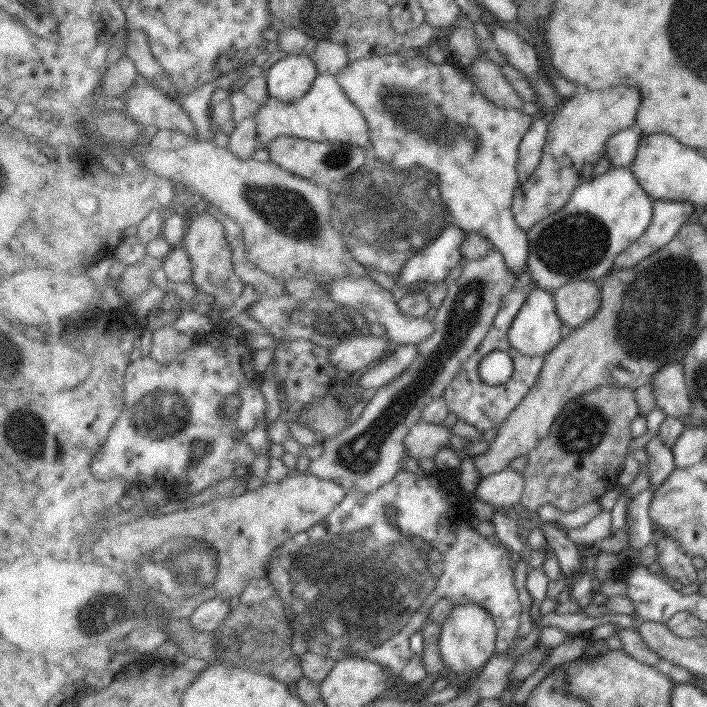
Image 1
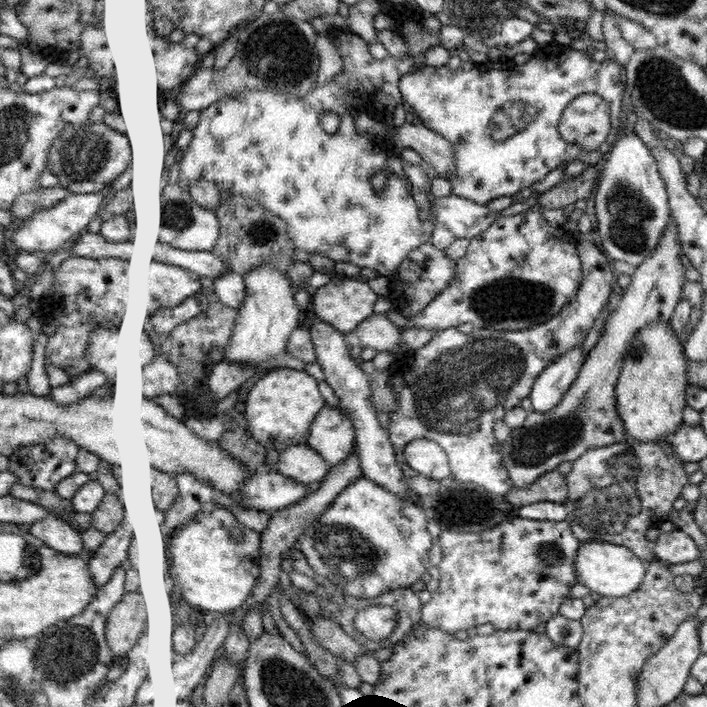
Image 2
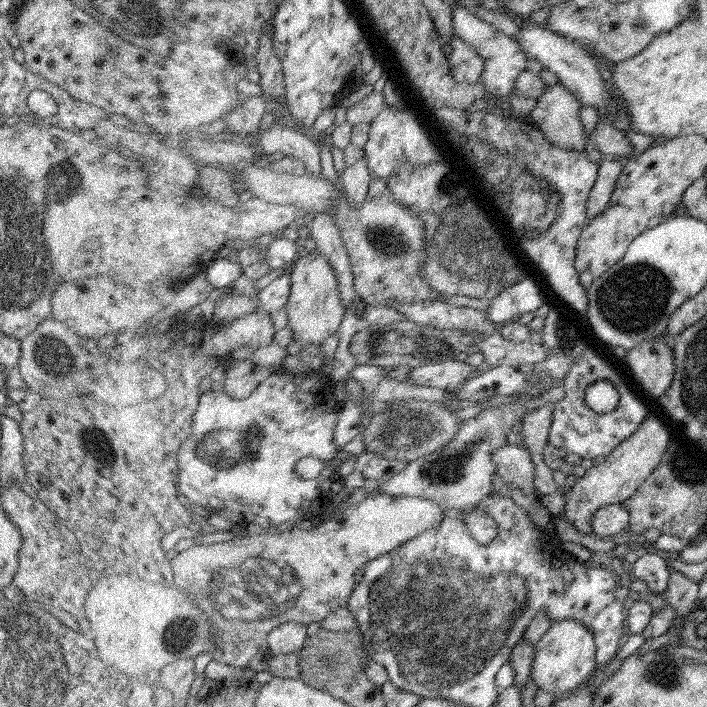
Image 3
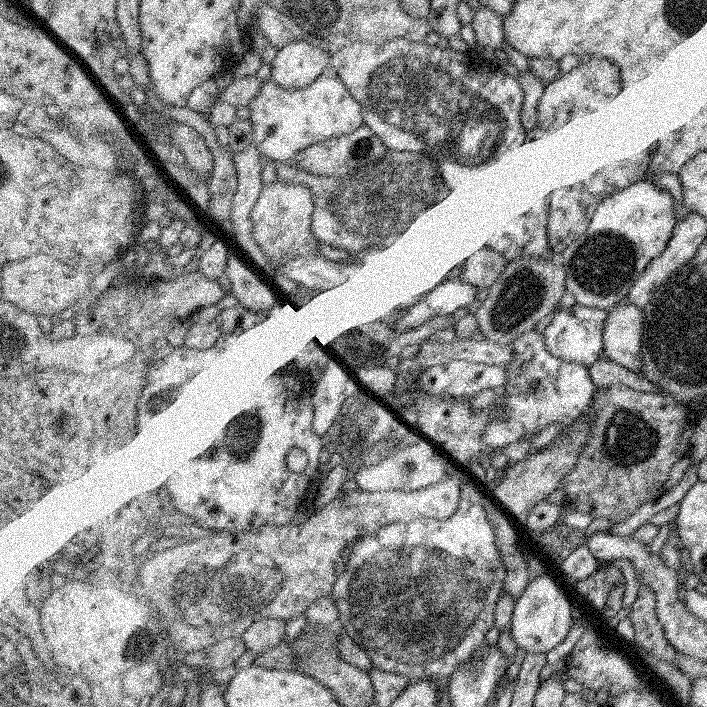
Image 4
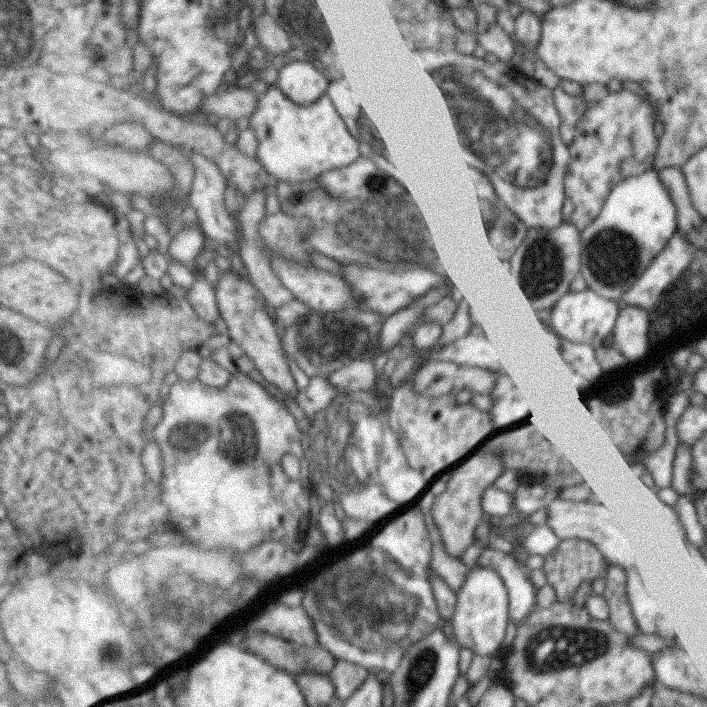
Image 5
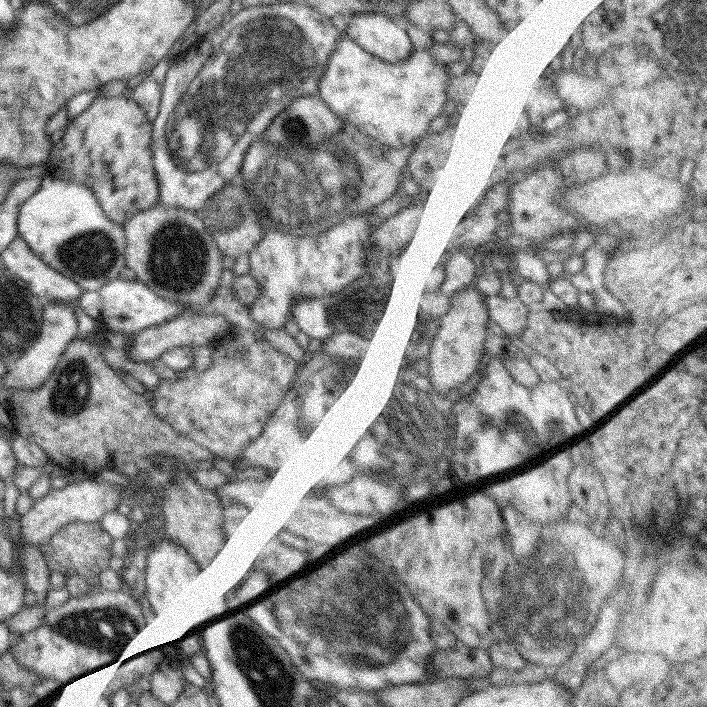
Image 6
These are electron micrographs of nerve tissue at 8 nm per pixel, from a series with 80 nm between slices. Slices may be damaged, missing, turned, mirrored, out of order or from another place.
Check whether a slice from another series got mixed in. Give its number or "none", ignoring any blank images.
2

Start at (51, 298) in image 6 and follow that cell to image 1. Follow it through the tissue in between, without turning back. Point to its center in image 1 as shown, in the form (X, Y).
(670, 217)

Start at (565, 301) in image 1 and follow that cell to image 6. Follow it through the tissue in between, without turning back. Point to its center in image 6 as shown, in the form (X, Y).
(32, 367)

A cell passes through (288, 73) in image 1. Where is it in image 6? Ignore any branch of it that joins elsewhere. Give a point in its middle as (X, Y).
(379, 36)

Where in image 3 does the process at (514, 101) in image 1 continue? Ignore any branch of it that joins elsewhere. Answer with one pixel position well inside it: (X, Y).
(557, 112)

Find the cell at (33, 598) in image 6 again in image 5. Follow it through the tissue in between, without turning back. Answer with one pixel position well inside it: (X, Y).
(621, 616)

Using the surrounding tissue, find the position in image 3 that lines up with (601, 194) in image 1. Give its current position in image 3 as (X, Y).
(666, 243)

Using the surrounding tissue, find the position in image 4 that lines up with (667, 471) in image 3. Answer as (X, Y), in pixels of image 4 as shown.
(599, 459)

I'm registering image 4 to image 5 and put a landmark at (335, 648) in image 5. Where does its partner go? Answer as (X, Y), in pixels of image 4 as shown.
(375, 662)

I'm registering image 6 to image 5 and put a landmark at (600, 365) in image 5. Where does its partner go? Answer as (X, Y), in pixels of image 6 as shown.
(100, 353)

